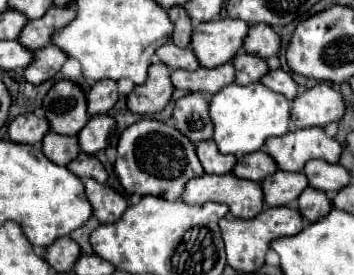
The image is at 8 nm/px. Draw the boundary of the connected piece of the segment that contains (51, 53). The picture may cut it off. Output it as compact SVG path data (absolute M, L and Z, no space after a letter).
M48 44L34 52L32 64L26 66L26 70L24 70L24 78L30 84L42 84L42 82L54 78L64 62L66 62L66 56L56 46Z

